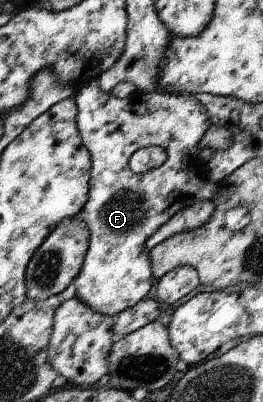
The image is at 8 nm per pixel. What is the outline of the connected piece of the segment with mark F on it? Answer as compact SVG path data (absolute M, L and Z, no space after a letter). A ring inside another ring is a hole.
M91 79L86 85L81 84L76 93L79 96L78 113L79 124L83 124L83 140L87 140L86 147L91 148L90 159L95 160L95 178L90 178L91 196L80 214L89 229L88 249L72 287L80 303L113 317L141 303L151 292L155 274L150 254L144 251L149 237L180 210L199 201L212 201L218 188L224 184L211 180L209 166L203 163L198 153L199 140L210 127L211 120L206 106L195 95L135 90L129 96L119 98L104 91L100 84L100 80ZM153 145L166 150L168 161L165 165L145 174L132 171L130 160L134 152Z

